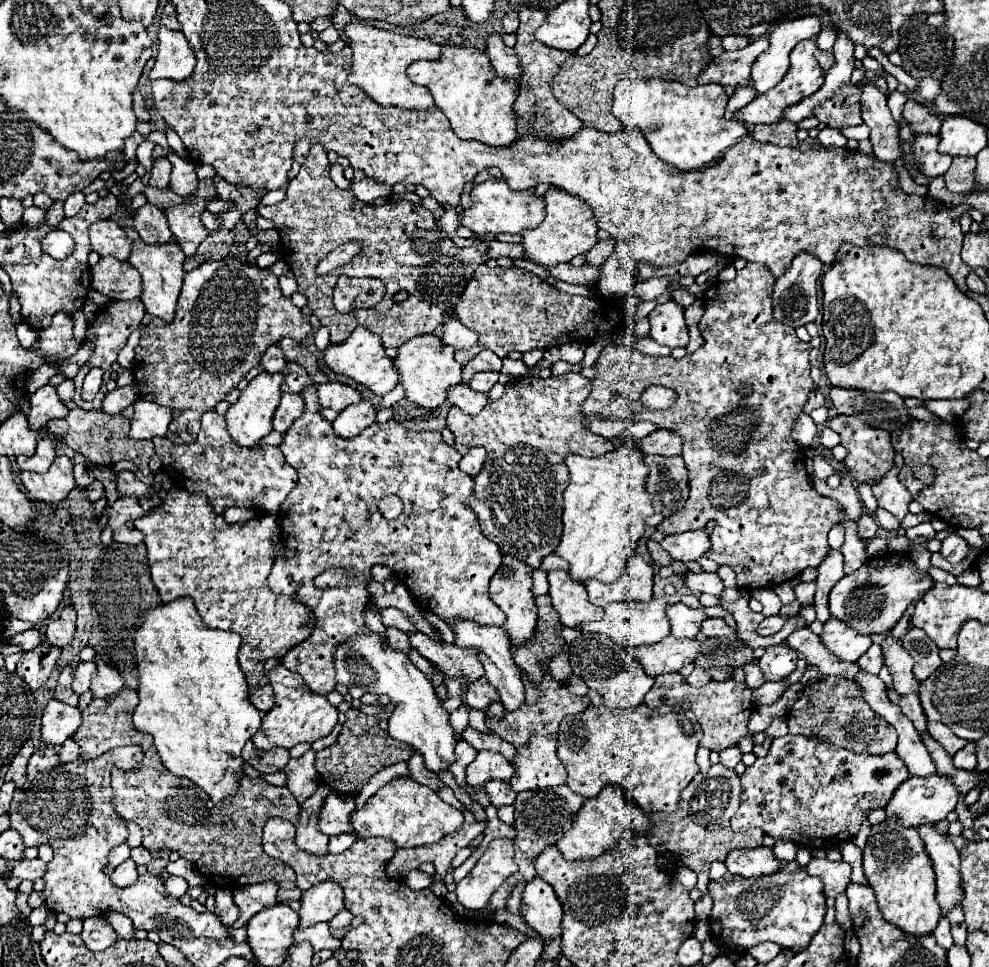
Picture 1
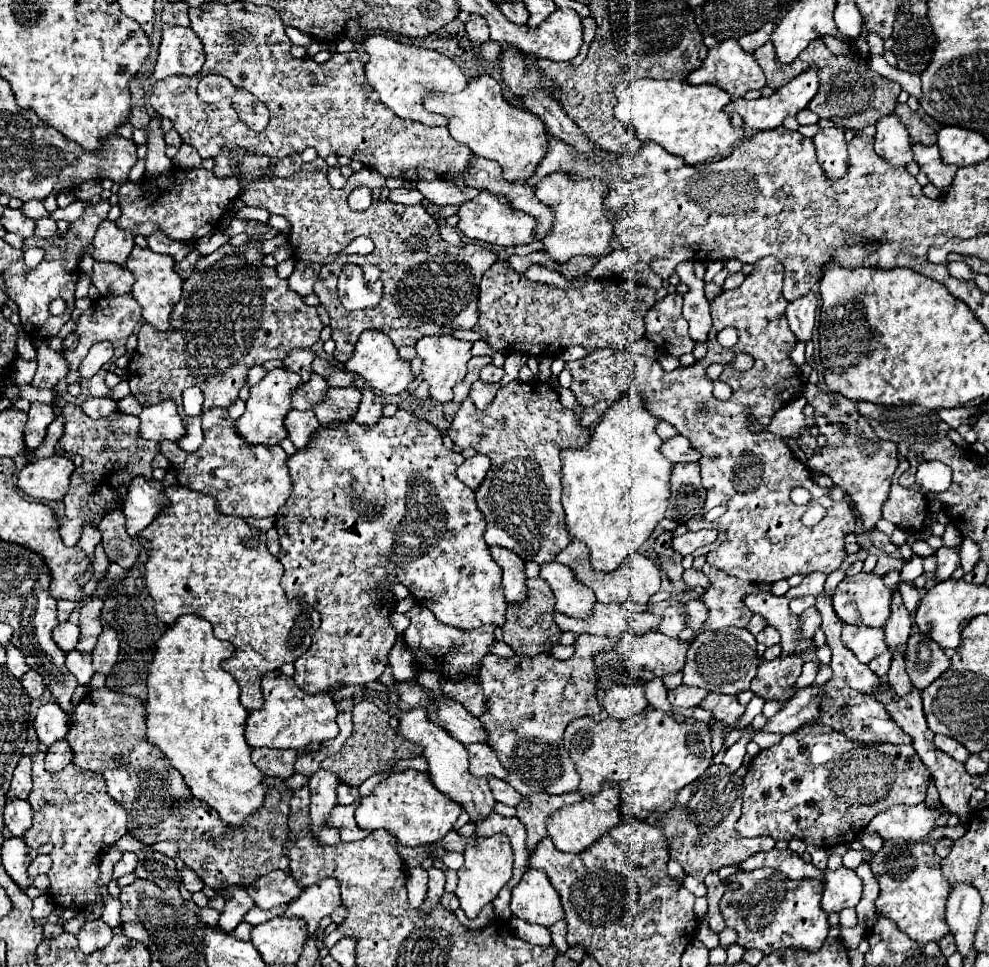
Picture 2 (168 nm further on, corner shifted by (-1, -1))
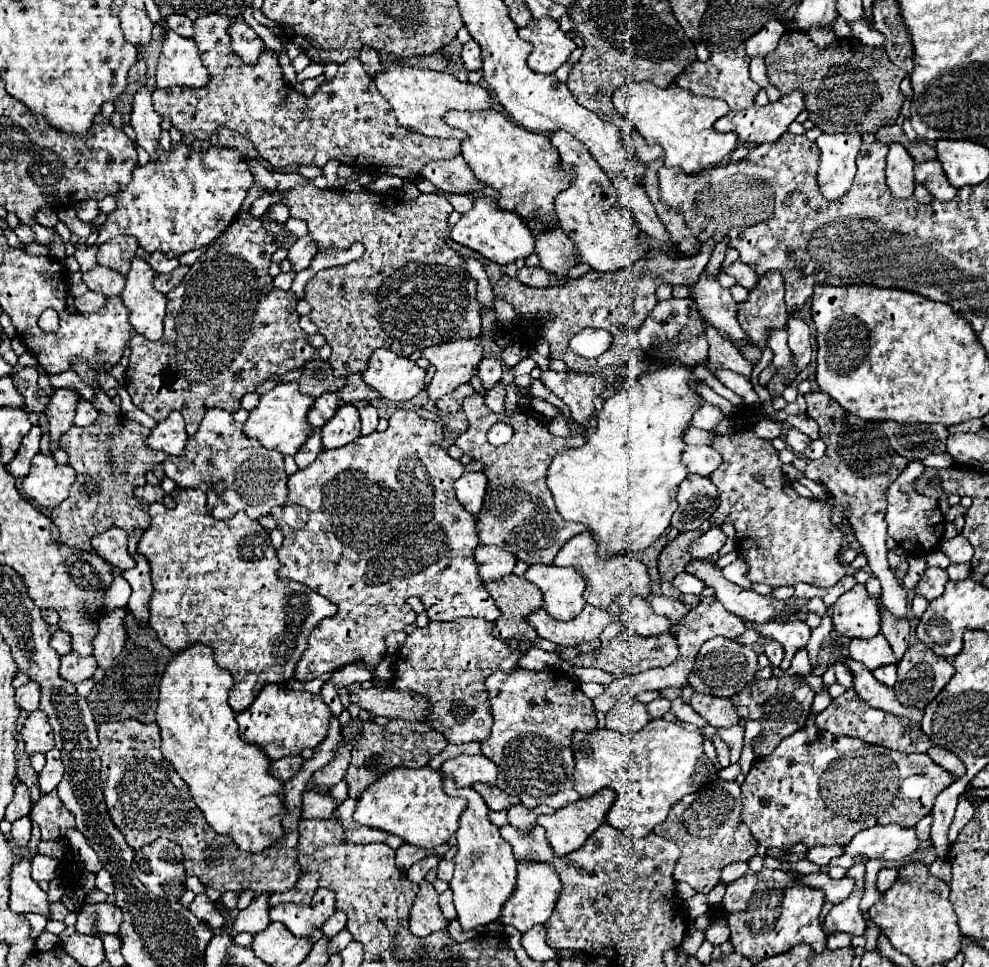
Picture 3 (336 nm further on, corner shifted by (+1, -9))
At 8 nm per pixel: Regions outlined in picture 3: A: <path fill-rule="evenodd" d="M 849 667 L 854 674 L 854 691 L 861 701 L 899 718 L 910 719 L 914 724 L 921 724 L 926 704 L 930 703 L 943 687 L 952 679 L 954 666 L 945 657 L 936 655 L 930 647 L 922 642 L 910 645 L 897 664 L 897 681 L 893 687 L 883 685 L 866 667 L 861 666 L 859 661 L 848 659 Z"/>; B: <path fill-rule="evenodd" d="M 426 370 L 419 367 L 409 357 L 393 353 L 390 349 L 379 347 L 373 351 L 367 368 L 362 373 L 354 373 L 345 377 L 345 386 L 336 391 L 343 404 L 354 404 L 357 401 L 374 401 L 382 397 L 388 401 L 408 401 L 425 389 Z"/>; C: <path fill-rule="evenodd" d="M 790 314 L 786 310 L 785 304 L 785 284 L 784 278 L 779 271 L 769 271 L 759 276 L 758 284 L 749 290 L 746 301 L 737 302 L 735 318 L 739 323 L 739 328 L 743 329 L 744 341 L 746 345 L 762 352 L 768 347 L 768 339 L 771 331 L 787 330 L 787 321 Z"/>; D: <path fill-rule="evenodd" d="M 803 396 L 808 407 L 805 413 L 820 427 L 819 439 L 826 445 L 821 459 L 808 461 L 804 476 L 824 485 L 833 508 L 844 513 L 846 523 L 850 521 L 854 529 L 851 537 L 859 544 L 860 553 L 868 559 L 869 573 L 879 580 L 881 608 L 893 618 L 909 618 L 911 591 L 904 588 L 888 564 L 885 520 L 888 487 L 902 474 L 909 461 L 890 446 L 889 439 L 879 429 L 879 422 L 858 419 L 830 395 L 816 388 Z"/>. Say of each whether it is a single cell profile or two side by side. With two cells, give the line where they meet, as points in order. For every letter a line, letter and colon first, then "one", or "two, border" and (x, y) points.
A: two, border (893, 687), (896, 697), (901, 702), (908, 706), (922, 708)
B: two, border (361, 373), (361, 378), (381, 396)
C: one
D: one

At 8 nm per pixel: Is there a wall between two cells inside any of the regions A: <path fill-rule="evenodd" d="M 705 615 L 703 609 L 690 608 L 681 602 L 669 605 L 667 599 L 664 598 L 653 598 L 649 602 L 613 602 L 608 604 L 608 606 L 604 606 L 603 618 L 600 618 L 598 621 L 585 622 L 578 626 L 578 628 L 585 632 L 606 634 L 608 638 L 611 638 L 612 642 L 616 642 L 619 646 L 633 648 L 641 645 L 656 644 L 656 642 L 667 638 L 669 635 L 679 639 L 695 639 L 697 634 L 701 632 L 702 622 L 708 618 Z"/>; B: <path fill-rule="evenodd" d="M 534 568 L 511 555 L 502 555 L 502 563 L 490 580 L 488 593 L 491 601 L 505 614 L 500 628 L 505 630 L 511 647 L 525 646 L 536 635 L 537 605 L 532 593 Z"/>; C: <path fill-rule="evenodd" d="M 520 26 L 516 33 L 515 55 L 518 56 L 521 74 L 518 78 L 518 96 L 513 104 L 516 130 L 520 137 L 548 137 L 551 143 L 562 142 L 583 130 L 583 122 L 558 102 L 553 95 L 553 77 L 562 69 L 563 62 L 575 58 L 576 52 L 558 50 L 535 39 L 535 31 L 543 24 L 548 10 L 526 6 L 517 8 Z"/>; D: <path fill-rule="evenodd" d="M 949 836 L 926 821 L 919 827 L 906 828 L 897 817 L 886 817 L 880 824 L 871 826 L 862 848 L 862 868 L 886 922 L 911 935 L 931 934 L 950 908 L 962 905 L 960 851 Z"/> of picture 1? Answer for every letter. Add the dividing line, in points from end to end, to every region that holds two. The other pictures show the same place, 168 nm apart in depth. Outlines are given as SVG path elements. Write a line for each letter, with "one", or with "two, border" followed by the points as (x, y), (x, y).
A: two, border (669, 605), (666, 608), (666, 615), (670, 623), (671, 634)
B: one
C: one
D: two, border (918, 827), (918, 835), (934, 873), (935, 897), (942, 915)

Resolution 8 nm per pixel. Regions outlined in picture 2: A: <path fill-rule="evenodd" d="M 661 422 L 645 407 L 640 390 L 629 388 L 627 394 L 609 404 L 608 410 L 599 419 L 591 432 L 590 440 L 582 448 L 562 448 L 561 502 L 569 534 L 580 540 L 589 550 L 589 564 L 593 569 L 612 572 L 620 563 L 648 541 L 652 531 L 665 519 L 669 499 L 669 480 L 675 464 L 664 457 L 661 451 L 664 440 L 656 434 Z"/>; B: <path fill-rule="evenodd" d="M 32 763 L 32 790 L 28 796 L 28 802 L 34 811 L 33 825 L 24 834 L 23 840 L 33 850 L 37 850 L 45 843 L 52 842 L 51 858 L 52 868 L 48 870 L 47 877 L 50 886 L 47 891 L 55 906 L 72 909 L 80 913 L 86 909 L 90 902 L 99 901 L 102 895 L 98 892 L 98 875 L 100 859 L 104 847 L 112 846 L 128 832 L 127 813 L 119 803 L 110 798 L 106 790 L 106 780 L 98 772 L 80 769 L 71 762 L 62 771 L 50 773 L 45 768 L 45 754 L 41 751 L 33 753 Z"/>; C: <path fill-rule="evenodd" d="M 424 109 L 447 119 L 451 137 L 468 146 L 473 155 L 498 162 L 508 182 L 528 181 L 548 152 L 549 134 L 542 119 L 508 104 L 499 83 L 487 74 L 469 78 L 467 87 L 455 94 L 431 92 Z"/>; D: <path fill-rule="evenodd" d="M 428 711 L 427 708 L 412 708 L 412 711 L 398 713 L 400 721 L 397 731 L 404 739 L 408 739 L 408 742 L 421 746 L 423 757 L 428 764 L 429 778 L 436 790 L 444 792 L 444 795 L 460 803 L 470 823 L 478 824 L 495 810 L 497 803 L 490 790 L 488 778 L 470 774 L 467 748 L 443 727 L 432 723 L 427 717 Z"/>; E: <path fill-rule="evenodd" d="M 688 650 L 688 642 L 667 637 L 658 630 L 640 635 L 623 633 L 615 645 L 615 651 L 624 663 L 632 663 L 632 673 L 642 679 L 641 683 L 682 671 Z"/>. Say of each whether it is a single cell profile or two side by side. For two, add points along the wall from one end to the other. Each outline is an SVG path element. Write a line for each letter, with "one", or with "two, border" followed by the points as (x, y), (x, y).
A: one
B: one
C: one
D: one
E: one

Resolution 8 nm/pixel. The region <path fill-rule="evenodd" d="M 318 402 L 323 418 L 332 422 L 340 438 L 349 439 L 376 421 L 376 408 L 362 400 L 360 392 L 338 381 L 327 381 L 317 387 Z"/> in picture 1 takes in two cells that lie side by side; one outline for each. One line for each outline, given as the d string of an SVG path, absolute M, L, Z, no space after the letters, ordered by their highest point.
M338 381L318 385L317 396L323 418L332 423L345 408L362 400L358 390Z
M361 400L358 403L351 405L335 420L332 426L340 438L349 439L359 436L361 432L372 426L376 421L376 408L371 402Z

